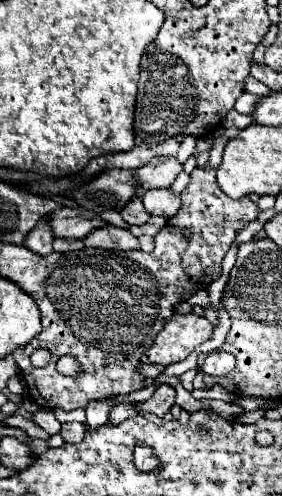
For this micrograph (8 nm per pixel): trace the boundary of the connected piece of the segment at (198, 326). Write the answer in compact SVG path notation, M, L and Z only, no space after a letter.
M194 313L172 315L172 319L158 333L154 345L146 351L144 363L172 365L186 359L200 343L212 337L212 323Z

